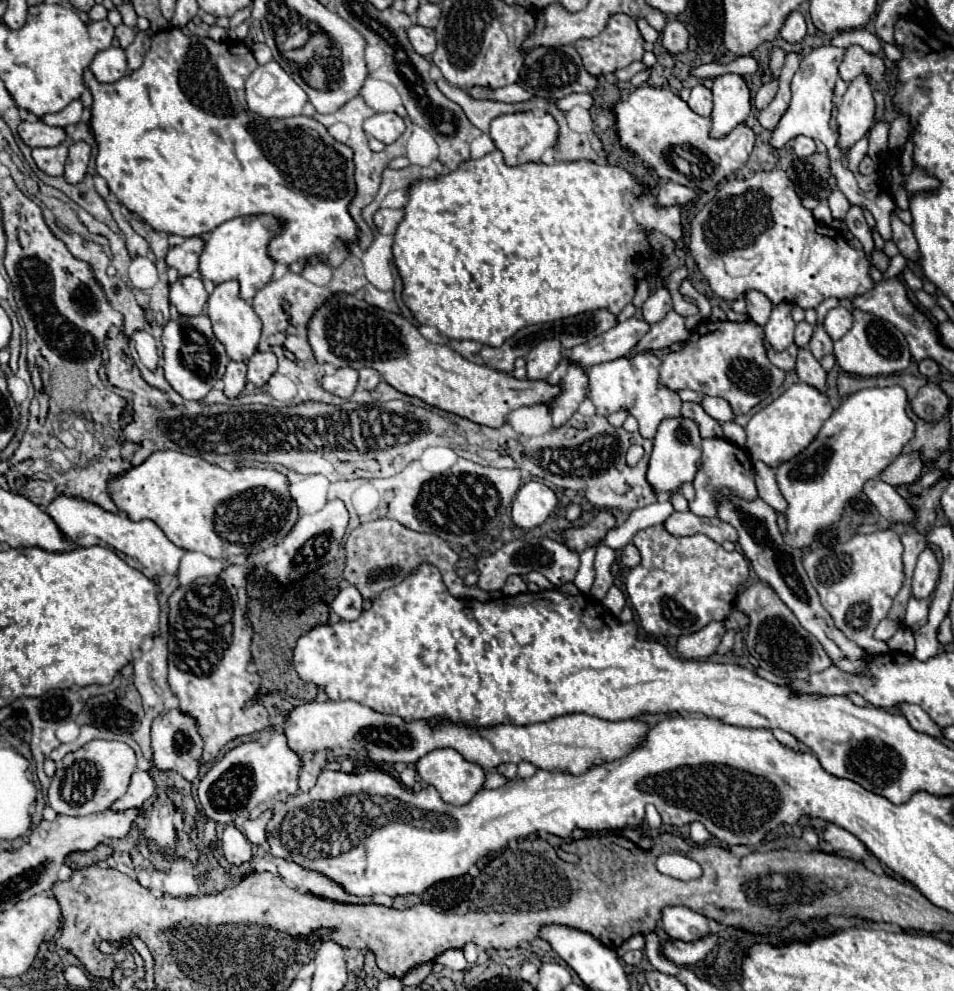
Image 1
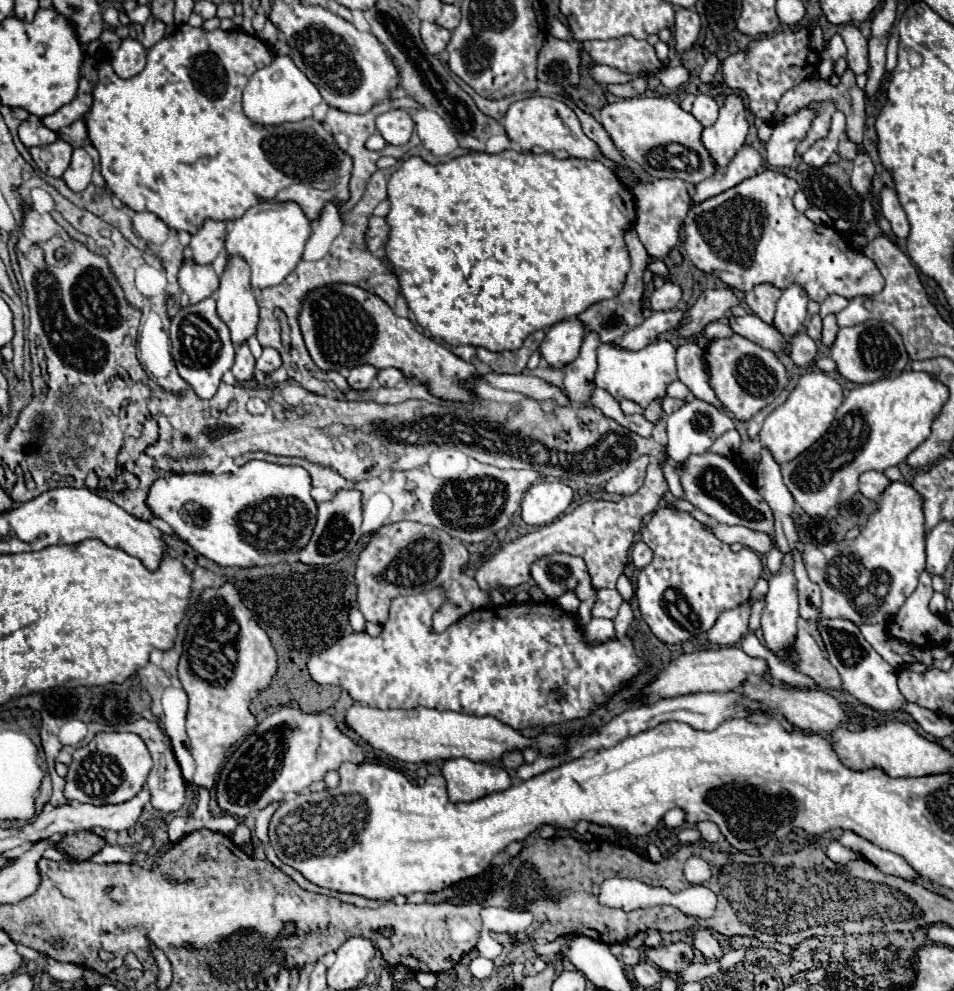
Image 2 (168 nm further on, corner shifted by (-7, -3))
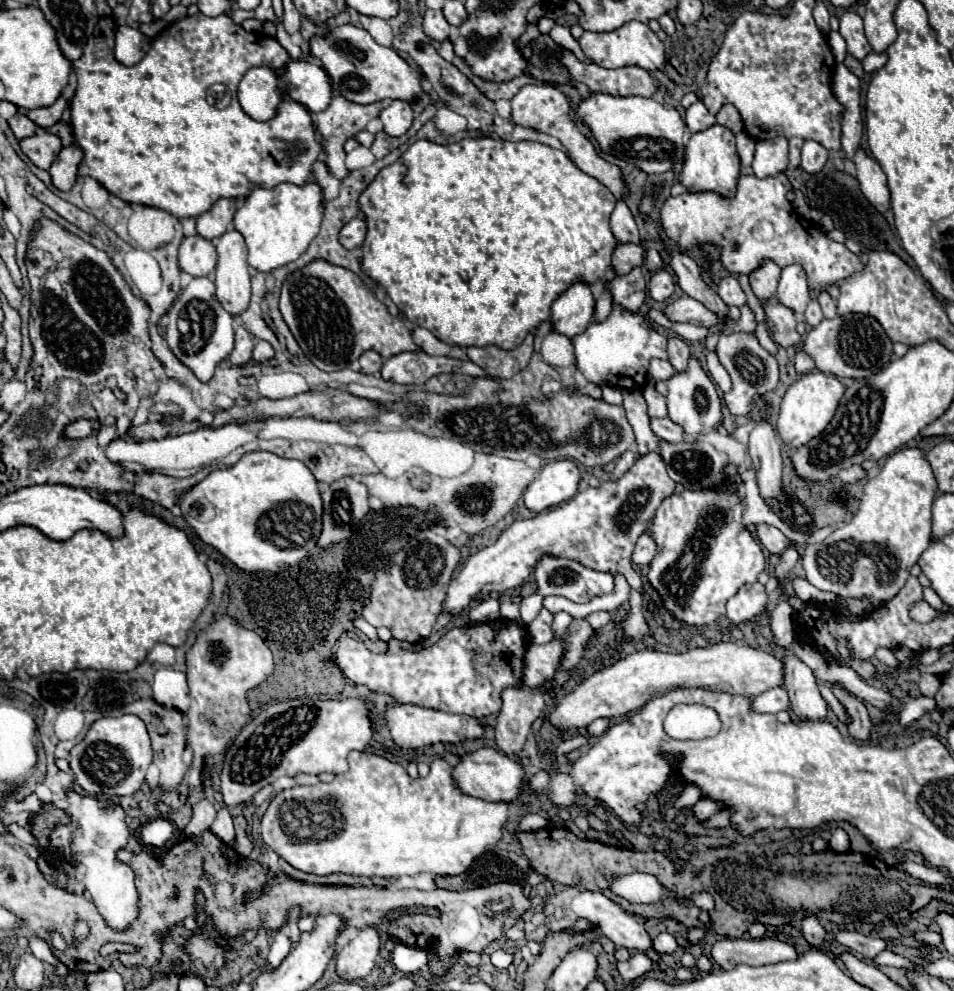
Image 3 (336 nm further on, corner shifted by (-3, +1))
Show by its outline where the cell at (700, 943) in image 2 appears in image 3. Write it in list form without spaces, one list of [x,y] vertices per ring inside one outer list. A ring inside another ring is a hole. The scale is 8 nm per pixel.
[[[738,938],[738,940],[718,940],[712,948],[712,958],[724,968],[732,970],[738,964],[746,966],[766,966],[784,960],[796,960],[798,954],[794,946],[780,942],[778,938]]]

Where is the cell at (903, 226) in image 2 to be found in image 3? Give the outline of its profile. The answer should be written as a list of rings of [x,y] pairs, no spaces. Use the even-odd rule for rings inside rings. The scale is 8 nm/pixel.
[[[864,148],[856,150],[854,164],[856,164],[856,178],[860,182],[860,190],[864,192],[868,202],[874,204],[874,208],[884,214],[890,208],[890,192],[880,164],[876,164],[876,160]]]

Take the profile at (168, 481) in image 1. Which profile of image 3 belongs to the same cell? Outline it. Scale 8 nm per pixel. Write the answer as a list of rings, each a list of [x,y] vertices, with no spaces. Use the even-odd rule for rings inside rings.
[[[270,452],[244,454],[234,466],[210,472],[202,482],[190,488],[178,502],[184,520],[198,532],[198,536],[222,552],[230,562],[246,572],[284,570],[308,560],[318,544],[322,528],[322,498],[318,482],[300,460],[280,458]]]

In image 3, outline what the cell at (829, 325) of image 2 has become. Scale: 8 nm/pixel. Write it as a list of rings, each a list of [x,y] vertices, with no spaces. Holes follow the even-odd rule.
[[[826,290],[818,294],[818,302],[820,302],[822,312],[824,312],[826,318],[834,318],[836,316],[836,300]]]

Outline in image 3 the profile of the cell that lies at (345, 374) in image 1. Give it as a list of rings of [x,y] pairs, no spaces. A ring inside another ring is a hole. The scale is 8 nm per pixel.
[[[374,350],[364,352],[358,360],[360,360],[360,364],[362,364],[362,372],[374,374],[374,376],[380,374],[380,368],[382,368],[382,364],[384,364],[384,358],[382,358],[378,352],[374,352]]]

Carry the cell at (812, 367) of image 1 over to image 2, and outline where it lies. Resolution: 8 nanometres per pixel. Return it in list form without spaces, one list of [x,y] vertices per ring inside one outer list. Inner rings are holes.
[[[800,332],[800,334],[796,334],[796,336],[790,338],[790,344],[792,344],[790,358],[794,360],[794,364],[798,368],[810,368],[810,366],[814,366],[818,348],[816,348],[816,342],[812,338],[808,338],[804,332]]]

